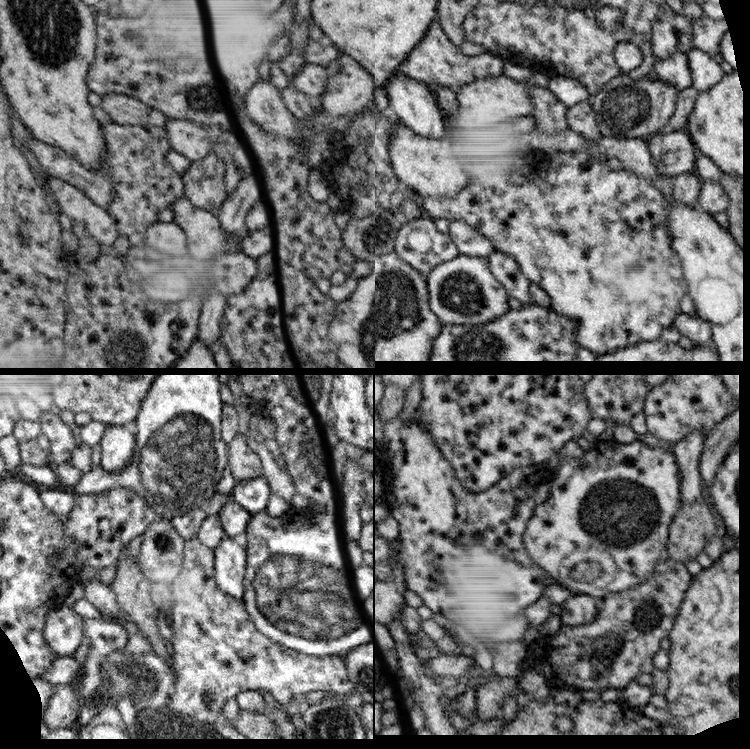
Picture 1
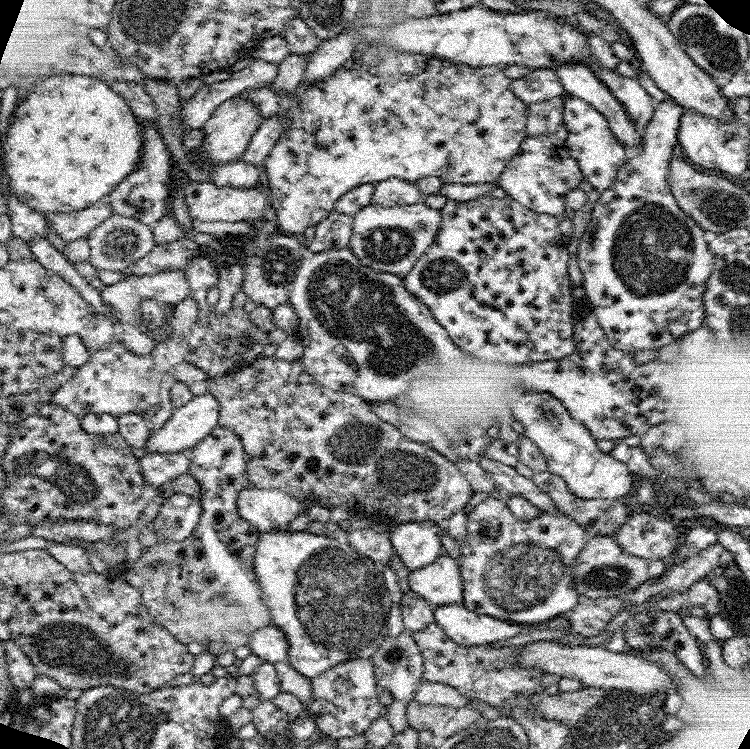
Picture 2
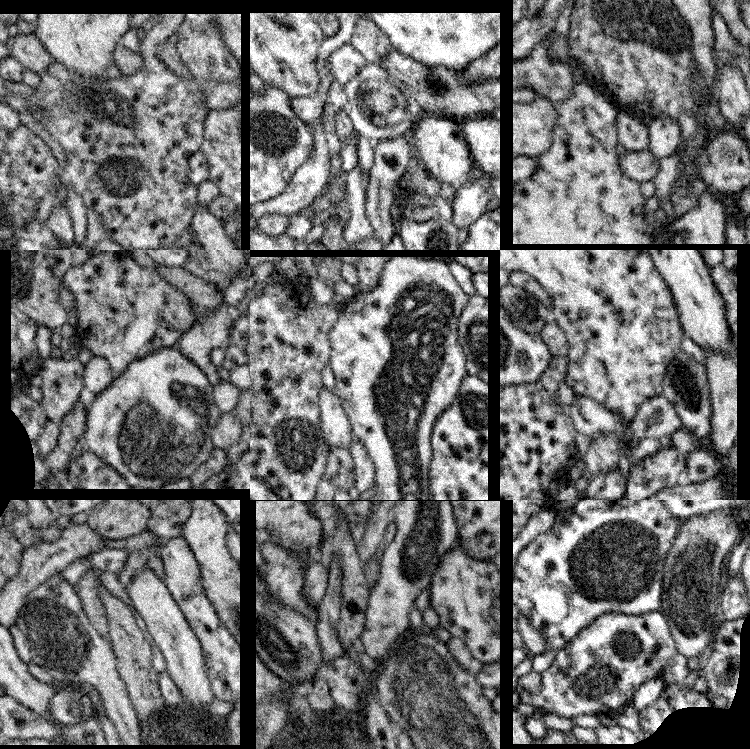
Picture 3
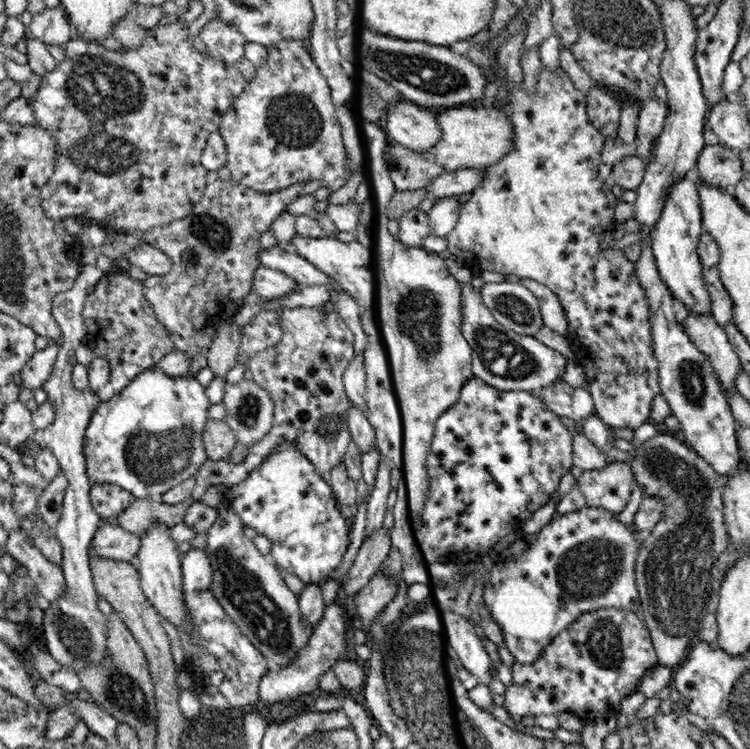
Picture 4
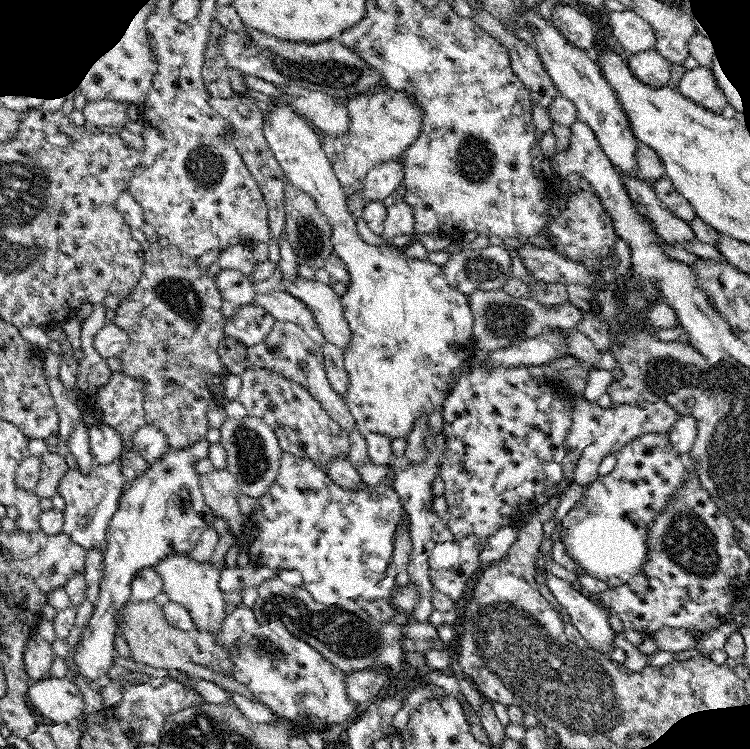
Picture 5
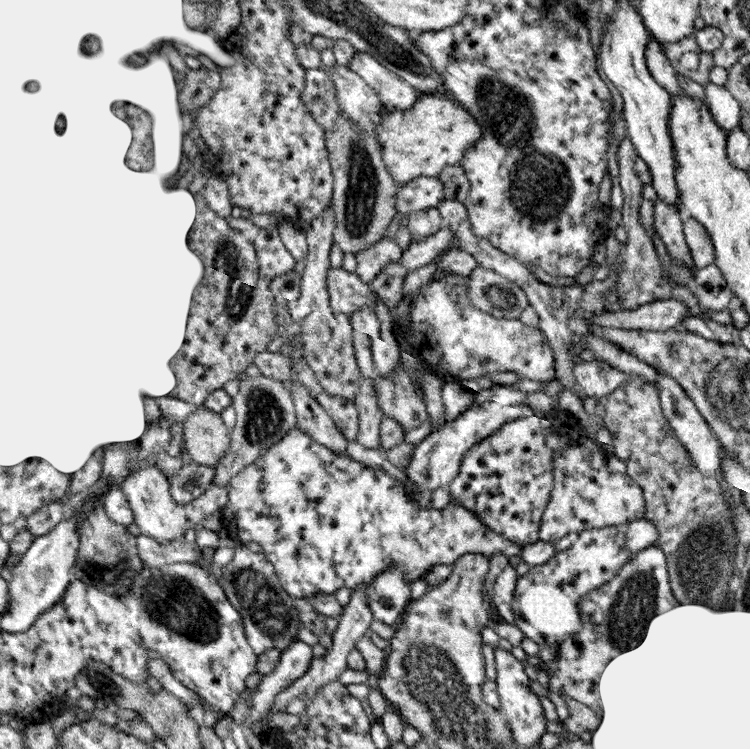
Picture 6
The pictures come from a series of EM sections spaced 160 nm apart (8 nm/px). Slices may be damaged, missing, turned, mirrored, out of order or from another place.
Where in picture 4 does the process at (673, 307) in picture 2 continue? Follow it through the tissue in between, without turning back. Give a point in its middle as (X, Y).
(584, 560)

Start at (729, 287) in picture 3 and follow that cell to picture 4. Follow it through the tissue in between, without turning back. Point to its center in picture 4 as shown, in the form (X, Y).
(722, 307)

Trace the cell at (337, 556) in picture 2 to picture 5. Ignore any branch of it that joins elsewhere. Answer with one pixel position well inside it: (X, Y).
(162, 514)

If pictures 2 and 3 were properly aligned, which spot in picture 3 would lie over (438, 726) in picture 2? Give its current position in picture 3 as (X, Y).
(75, 580)

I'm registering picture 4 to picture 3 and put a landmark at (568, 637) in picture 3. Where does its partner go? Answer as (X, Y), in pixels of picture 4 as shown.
(545, 645)

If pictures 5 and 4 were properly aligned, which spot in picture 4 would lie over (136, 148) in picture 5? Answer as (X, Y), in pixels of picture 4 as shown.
(237, 84)

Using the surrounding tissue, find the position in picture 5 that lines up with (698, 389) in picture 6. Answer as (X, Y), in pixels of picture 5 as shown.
(689, 302)

